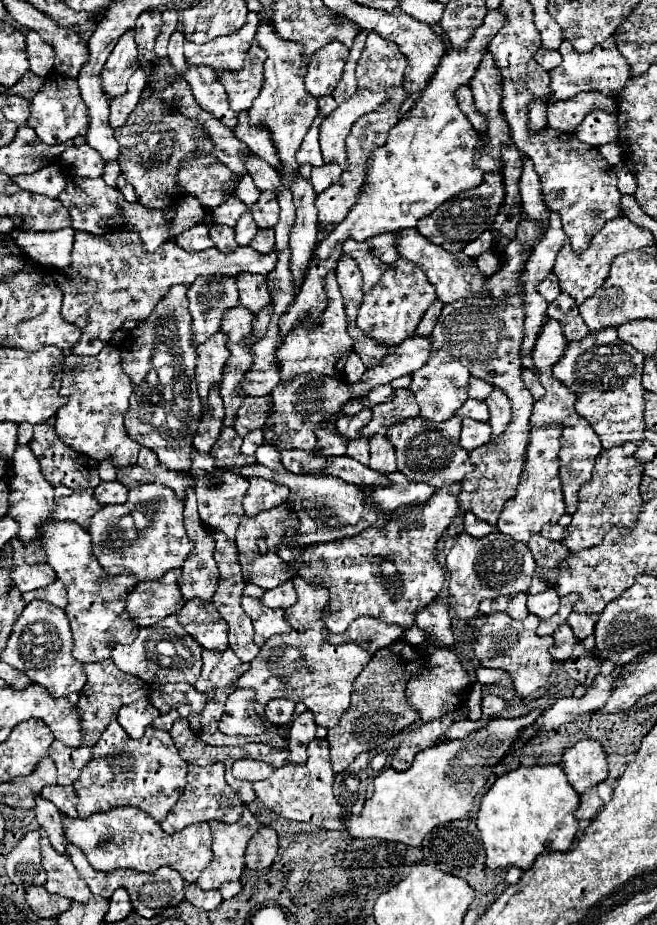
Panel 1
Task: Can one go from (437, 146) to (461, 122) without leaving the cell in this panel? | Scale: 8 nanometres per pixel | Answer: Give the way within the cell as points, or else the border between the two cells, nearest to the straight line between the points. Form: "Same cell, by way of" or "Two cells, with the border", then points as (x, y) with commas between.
Same cell, by way of (450, 137)

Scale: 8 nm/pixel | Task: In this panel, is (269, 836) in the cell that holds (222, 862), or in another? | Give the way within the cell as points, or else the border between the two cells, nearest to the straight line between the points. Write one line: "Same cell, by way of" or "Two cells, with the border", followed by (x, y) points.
Two cells, with the border (246, 870), (244, 865), (244, 855), (249, 840), (251, 840), (251, 838), (263, 826)

